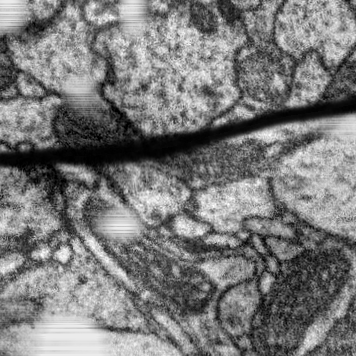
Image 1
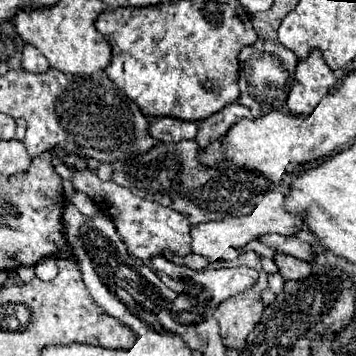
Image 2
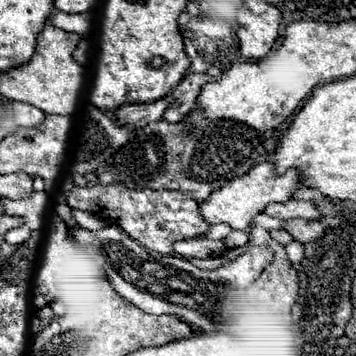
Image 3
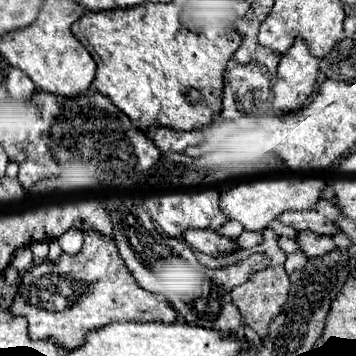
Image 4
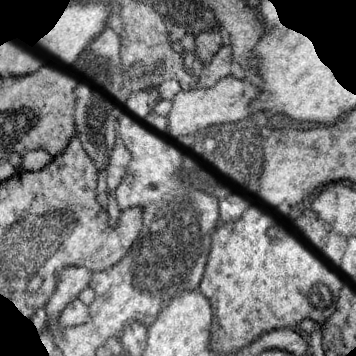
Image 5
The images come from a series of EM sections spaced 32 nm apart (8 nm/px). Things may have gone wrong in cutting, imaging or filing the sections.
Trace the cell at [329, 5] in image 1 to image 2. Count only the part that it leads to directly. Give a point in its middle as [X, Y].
[328, 18]

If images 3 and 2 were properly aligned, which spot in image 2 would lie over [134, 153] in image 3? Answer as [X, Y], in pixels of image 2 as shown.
[157, 163]

